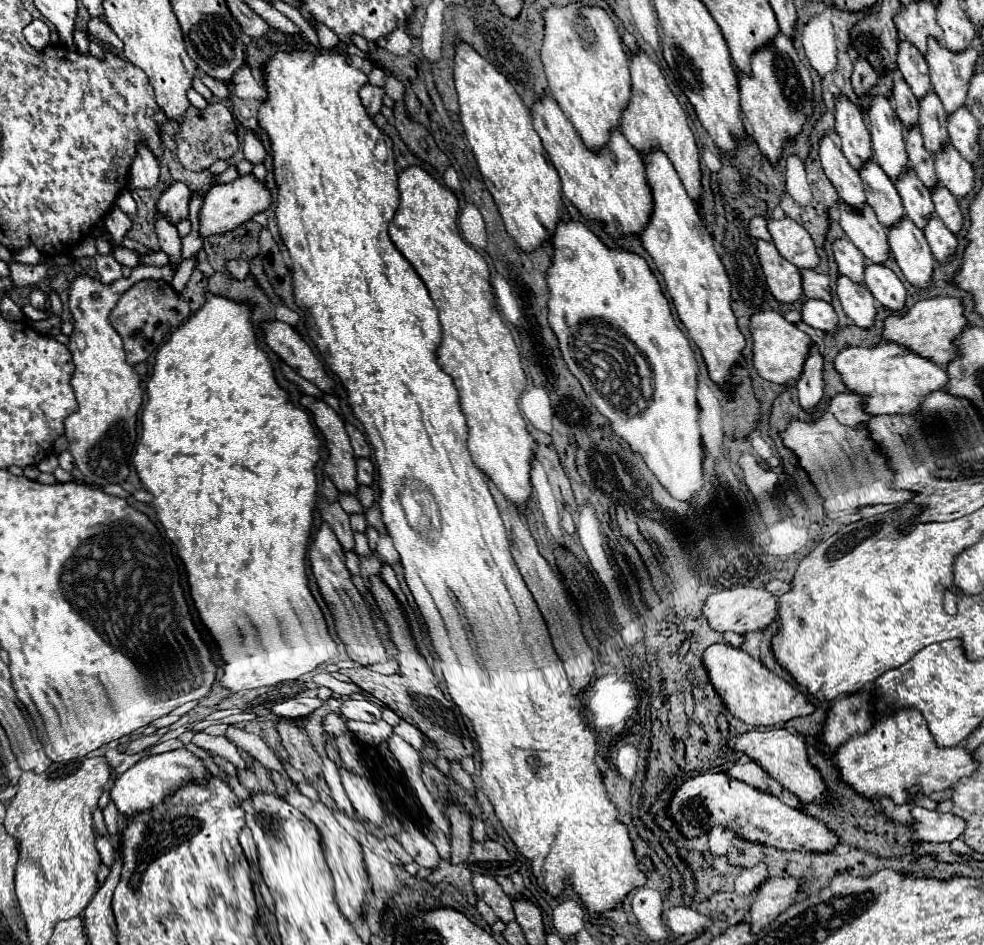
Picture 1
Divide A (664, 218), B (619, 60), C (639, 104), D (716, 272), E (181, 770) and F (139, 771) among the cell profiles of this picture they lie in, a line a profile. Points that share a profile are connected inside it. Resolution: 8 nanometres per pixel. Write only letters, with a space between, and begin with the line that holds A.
A D
B
C
E F

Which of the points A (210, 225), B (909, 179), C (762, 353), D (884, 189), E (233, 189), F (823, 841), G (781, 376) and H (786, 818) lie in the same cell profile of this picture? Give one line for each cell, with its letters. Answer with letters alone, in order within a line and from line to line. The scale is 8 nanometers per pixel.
A E
B
C G
D
F H

